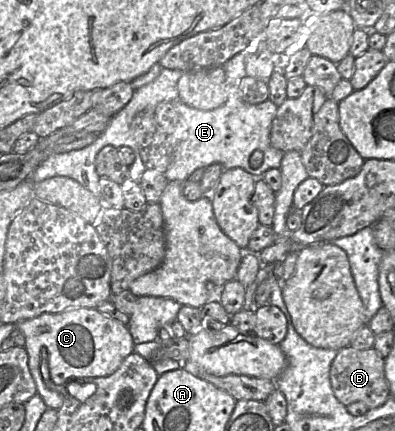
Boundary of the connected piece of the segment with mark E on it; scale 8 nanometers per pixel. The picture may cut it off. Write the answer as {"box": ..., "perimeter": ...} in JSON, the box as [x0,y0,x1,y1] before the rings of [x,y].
{"box":[164,85,282,182],"perimeter":[[[228,85],[226,101],[219,107],[200,110],[190,107],[180,100],[172,101],[178,113],[178,124],[171,134],[173,155],[164,172],[169,181],[183,182],[198,168],[212,163],[222,166],[239,166],[254,177],[262,176],[268,168],[279,168],[282,158],[280,149],[271,146],[269,133],[271,121],[276,113],[276,104],[270,99],[257,104],[246,103],[242,99],[239,86]]]}

